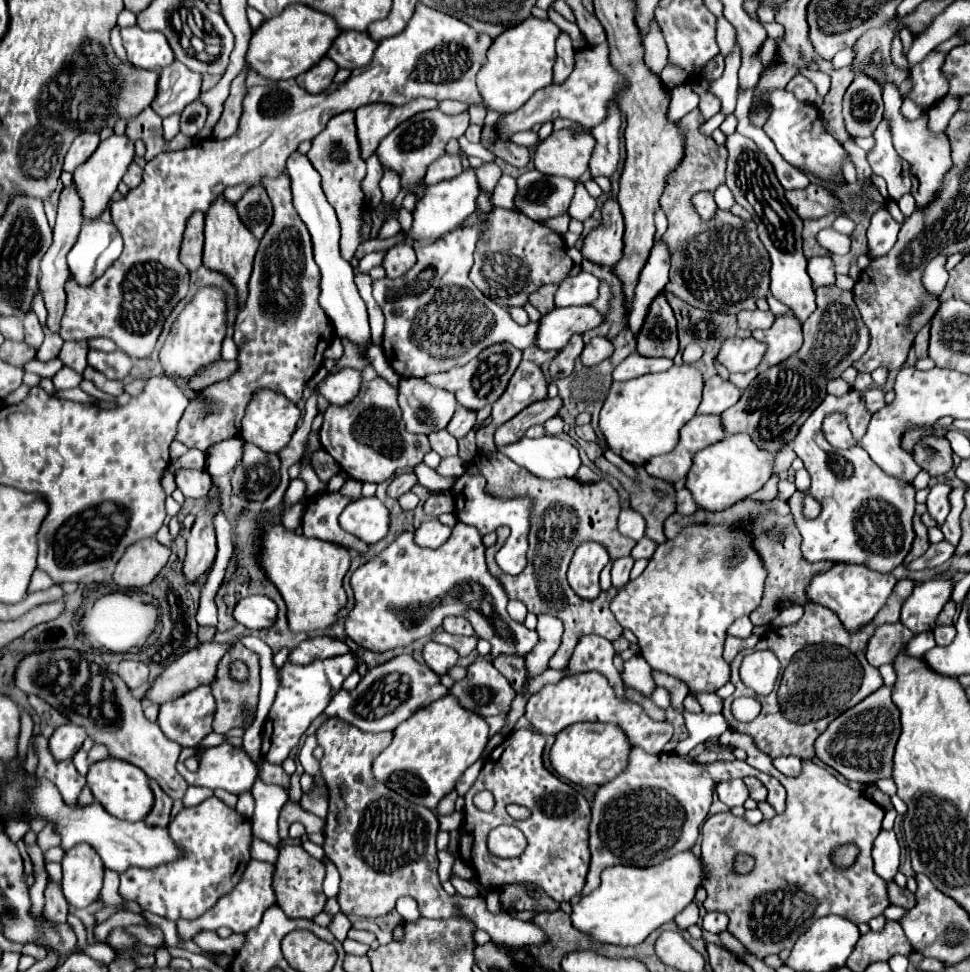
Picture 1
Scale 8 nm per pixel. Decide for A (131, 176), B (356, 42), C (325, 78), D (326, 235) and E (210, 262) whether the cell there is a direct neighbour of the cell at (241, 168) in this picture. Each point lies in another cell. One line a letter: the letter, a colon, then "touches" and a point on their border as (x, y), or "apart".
A: touches (142, 180)
B: touches (369, 62)
C: touches (309, 91)
D: touches (286, 161)
E: touches (213, 202)

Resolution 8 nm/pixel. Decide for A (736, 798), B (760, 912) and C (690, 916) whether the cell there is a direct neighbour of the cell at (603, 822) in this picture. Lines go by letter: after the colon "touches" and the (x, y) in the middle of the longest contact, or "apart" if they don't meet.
A: touches (728, 779)
B: touches (772, 777)
C: apart

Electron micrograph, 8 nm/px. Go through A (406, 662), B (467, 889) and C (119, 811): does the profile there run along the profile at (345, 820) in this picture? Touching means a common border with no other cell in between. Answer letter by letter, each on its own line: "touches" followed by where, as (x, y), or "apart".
A: touches (357, 726)
B: touches (469, 896)
C: apart

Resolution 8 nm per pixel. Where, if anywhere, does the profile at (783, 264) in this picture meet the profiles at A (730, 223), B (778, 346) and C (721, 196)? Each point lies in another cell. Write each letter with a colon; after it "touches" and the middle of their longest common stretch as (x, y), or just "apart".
A: touches (767, 253)
B: touches (795, 317)
C: touches (731, 191)

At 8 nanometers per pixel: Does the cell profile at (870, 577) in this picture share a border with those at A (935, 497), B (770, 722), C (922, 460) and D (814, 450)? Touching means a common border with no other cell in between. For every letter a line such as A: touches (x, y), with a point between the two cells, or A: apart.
A: apart
B: touches (836, 616)
C: apart
D: touches (863, 565)

